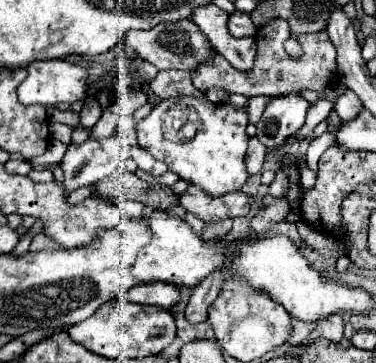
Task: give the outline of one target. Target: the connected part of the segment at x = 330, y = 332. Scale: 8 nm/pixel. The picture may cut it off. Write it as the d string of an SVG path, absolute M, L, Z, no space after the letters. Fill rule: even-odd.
M336 315L336 317L326 317L326 319L322 319L322 321L318 323L318 327L310 333L310 337L304 339L300 345L306 345L308 341L314 341L316 337L326 337L328 341L338 343L338 341L342 339L342 335L344 335L344 327L346 327L346 323L344 323L344 319L342 319L340 315Z

